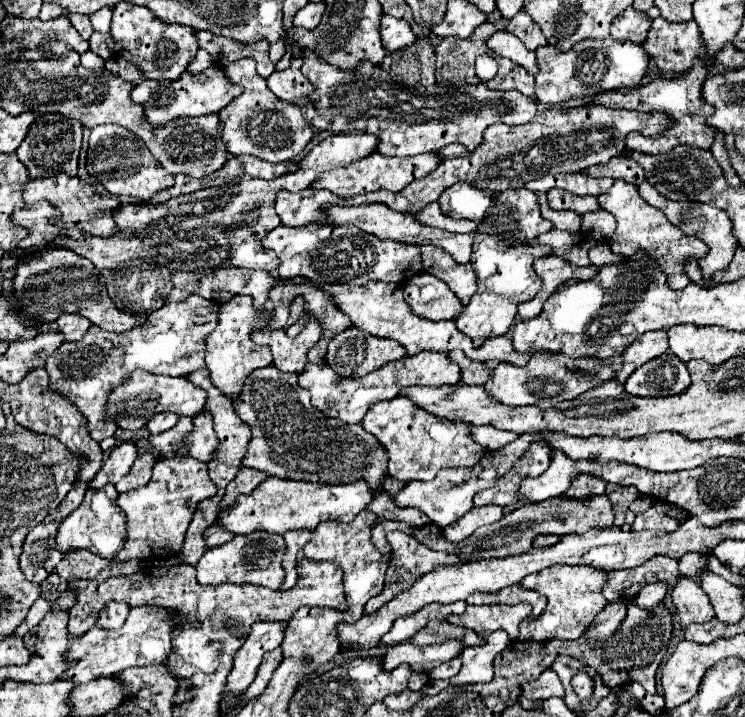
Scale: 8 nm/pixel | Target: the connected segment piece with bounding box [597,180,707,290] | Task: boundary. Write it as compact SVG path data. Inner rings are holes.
M615 180L613 186L605 194L601 194L597 200L603 210L611 212L617 218L617 230L615 230L613 238L609 240L609 246L615 254L631 256L631 254L643 250L651 258L655 258L659 268L665 272L669 288L683 290L689 284L687 274L685 274L685 262L689 258L703 258L707 254L707 246L699 238L685 236L683 232L679 232L679 228L673 226L663 212L659 212L651 204L643 202L635 184L629 184L625 180Z

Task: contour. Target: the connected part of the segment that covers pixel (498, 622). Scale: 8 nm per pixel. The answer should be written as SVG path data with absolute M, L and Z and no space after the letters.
M531 604L515 606L467 606L463 614L447 616L449 624L471 628L479 636L487 638L495 630L505 630L509 638L515 638L519 632L519 622L531 614Z

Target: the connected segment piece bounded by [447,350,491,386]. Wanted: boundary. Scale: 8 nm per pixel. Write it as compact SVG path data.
M461 350L447 352L447 358L461 368L461 384L467 384L467 386L483 386L483 384L487 384L491 372L485 368L485 362L471 360Z

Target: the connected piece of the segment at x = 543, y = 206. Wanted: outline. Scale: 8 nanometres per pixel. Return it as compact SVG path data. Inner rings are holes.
M546 193L538 194L538 202L542 216L550 220L555 228L571 232L571 234L579 233L581 226L581 216L579 214L569 210L552 210L548 205Z

